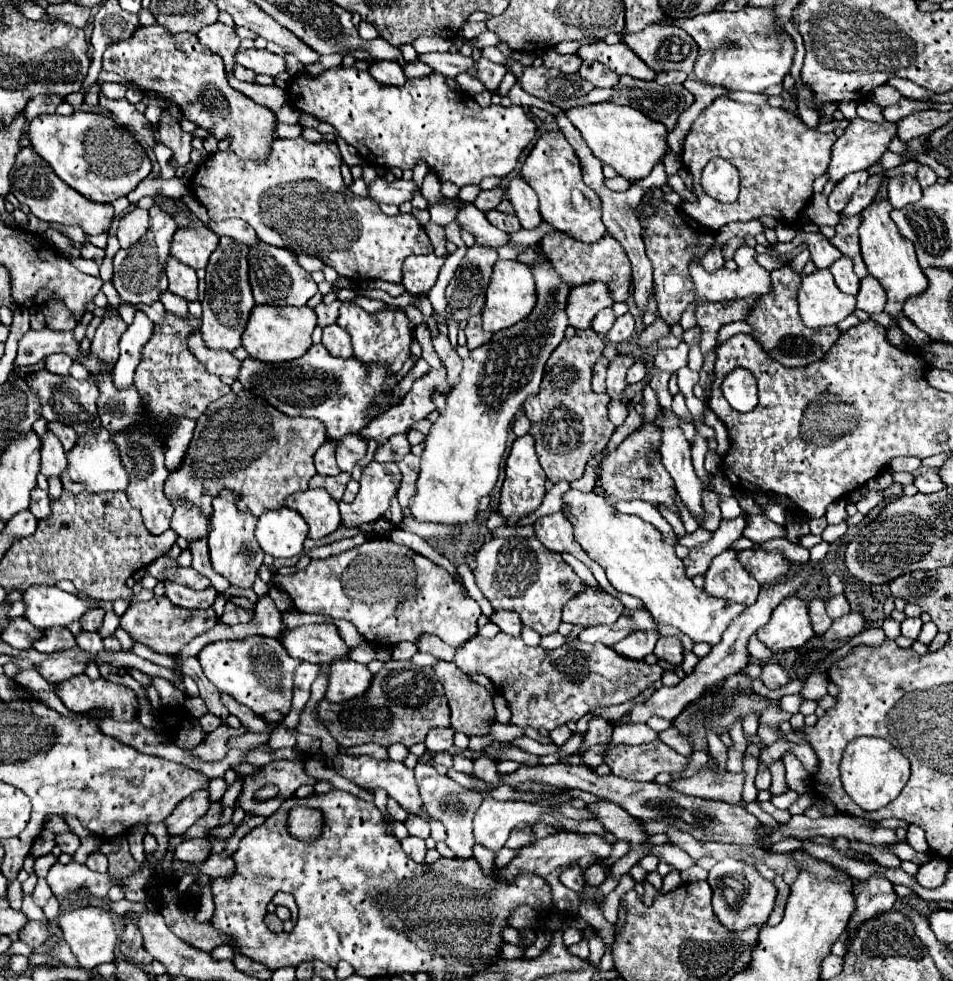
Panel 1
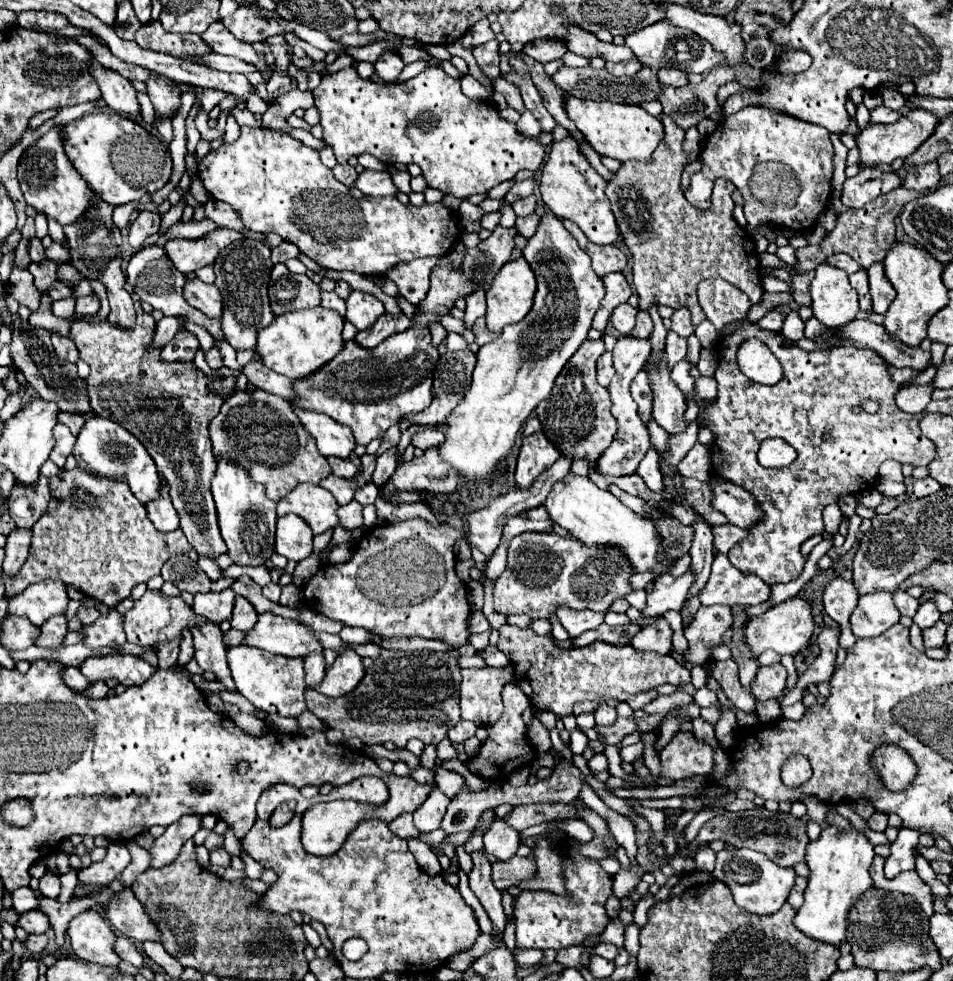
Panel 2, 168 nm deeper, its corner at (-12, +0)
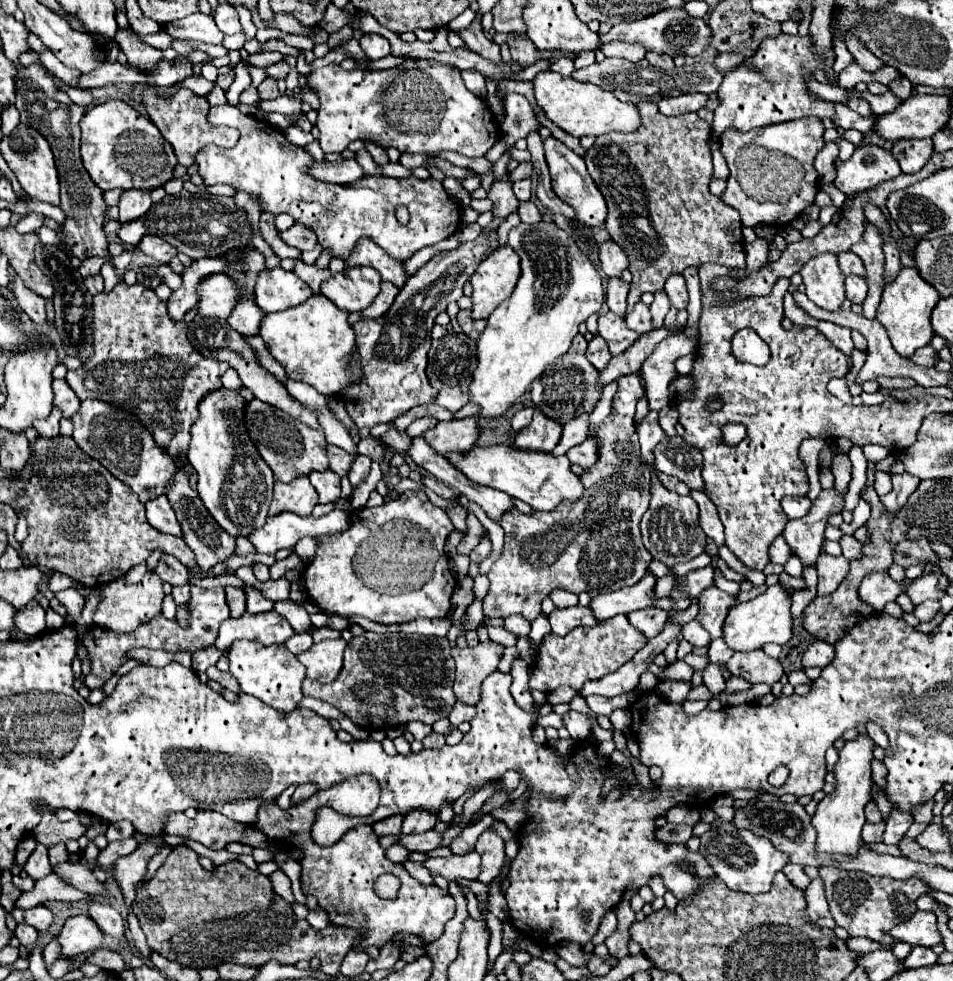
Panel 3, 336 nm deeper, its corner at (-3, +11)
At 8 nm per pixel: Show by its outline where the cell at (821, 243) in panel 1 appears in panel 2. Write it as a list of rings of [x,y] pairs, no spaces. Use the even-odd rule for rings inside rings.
[[[832,255],[832,257],[828,257],[828,261],[826,263],[830,263],[830,265],[834,265],[834,267],[840,267],[840,269],[844,269],[846,273],[856,273],[856,271],[860,271],[862,267],[852,259],[852,257],[848,257],[848,255]]]

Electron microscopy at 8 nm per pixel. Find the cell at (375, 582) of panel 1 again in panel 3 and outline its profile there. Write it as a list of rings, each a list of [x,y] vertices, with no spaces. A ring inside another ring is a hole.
[[[407,490],[395,500],[375,508],[351,512],[349,530],[319,538],[321,546],[303,572],[303,586],[311,602],[329,614],[343,618],[363,616],[379,624],[405,624],[417,618],[445,618],[451,610],[451,594],[457,578],[449,568],[443,552],[447,536],[453,532],[451,518],[445,510],[429,502],[421,490]]]

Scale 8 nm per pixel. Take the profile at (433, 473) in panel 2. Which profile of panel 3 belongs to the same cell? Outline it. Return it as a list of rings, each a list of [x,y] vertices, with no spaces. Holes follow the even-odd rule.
[[[475,418],[437,422],[435,428],[427,430],[423,438],[439,456],[447,456],[449,452],[469,452],[479,436],[479,426]]]

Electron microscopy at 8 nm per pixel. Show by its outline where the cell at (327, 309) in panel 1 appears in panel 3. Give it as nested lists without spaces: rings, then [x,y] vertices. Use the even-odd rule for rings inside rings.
[[[301,260],[297,262],[295,270],[293,270],[301,280],[305,280],[311,288],[313,288],[313,294],[319,294],[319,288],[321,288],[321,282],[327,280],[331,276],[331,272],[325,268],[325,270],[319,270],[315,266],[309,266],[309,264],[303,264]]]

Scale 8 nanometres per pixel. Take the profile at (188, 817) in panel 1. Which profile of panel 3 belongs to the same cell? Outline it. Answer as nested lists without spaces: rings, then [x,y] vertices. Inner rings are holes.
[[[163,834],[151,836],[147,842],[139,844],[139,848],[133,854],[123,856],[123,858],[119,858],[115,862],[113,870],[115,870],[115,876],[117,876],[117,884],[123,890],[123,896],[125,896],[125,904],[127,906],[131,906],[131,902],[135,898],[135,884],[147,874],[149,860],[155,854],[159,854],[161,848],[165,848]]]

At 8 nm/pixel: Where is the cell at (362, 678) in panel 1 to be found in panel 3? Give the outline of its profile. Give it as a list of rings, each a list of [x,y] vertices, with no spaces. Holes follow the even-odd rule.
[[[343,638],[337,640],[323,640],[313,644],[309,650],[299,654],[299,662],[307,668],[307,678],[319,680],[321,684],[329,684],[339,676],[343,668],[343,652],[347,642]]]

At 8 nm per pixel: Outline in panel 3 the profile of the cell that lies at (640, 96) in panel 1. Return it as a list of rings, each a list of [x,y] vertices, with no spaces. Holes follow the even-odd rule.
[[[717,54],[715,58],[715,66],[717,68],[735,68],[739,64],[745,62],[745,56],[737,56],[737,54]]]

